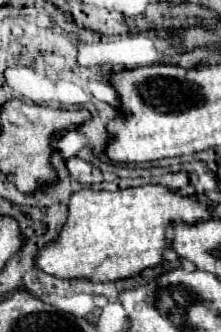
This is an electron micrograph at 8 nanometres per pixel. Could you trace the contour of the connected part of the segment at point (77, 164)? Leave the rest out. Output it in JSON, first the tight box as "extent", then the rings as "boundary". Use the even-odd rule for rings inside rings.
{"extent":[66,156,102,186],"boundary":[[[74,156],[74,158],[68,158],[66,160],[66,168],[70,172],[70,176],[80,182],[82,186],[92,186],[92,184],[98,184],[102,182],[102,172],[94,166],[90,166],[88,162],[84,162],[82,158]]]}

